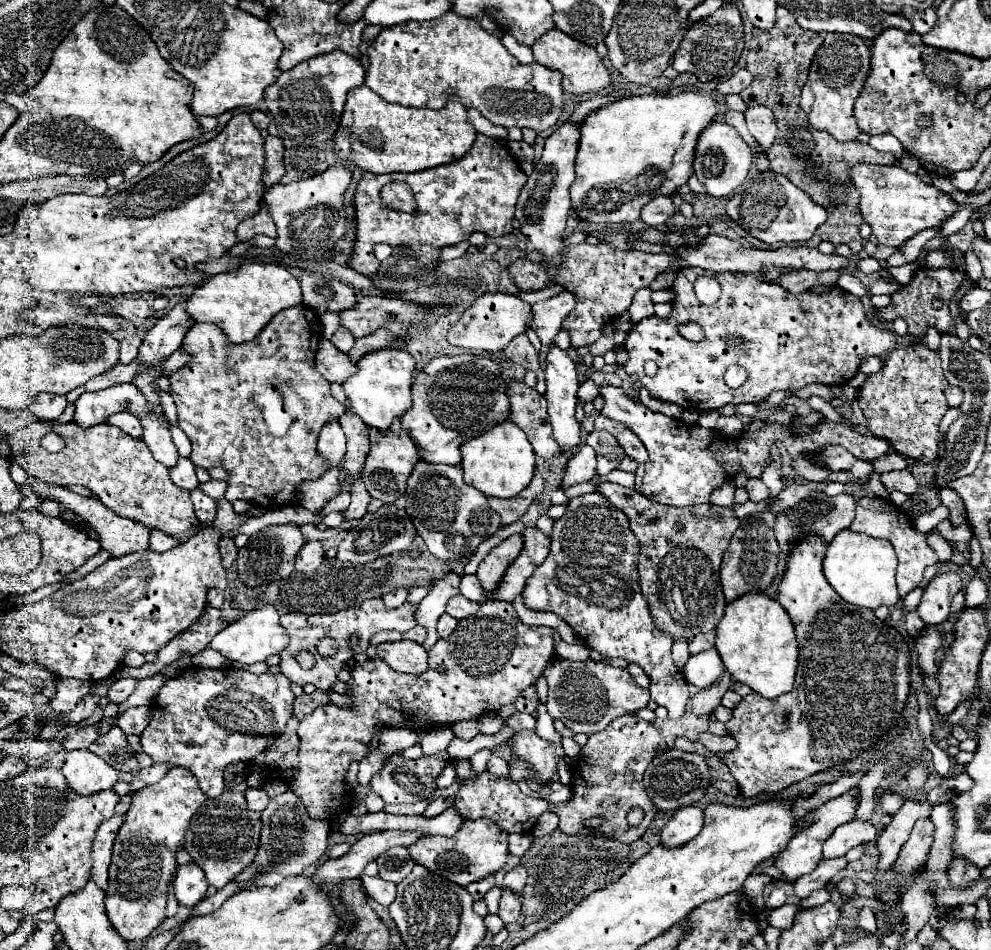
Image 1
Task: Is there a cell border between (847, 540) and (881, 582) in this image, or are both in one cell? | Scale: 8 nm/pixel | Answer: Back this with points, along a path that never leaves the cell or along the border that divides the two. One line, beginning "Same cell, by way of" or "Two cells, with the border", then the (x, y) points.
Same cell, by way of (860, 558)

